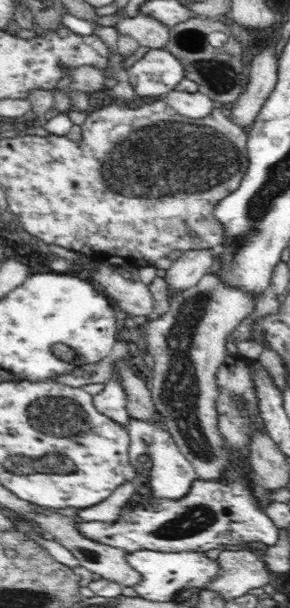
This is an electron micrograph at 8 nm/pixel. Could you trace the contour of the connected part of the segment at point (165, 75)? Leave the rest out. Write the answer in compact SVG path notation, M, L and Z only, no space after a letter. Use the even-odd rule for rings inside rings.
M150 48L128 72L136 95L147 98L160 98L185 78L180 60L163 48Z

